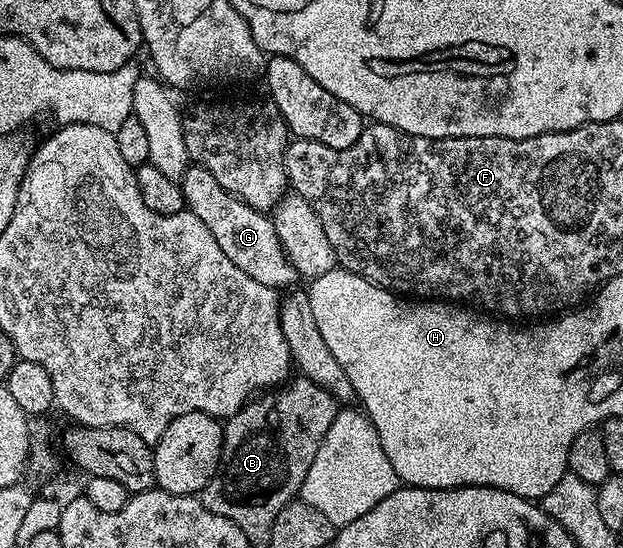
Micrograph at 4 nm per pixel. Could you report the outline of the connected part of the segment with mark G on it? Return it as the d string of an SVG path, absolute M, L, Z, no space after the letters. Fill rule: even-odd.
M194 163L188 164L181 184L184 206L197 215L205 227L209 227L213 239L217 239L217 247L221 247L221 251L225 251L225 255L245 271L245 275L253 275L257 283L265 283L265 287L276 291L286 290L300 280L299 273L293 263L289 263L277 239L274 220L266 212L249 207L241 199L229 195L229 191L225 191L225 187L205 171L205 167Z

